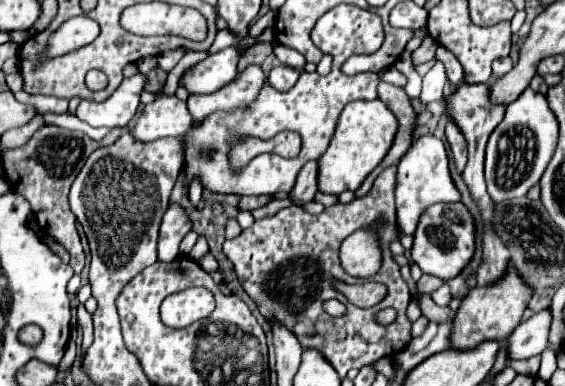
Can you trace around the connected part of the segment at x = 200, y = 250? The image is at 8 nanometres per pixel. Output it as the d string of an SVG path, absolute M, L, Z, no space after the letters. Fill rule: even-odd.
M200 235L200 237L198 237L198 241L196 241L196 245L194 245L194 247L192 247L192 251L190 251L190 259L200 261L206 253L208 253L208 243L206 243L206 239Z

